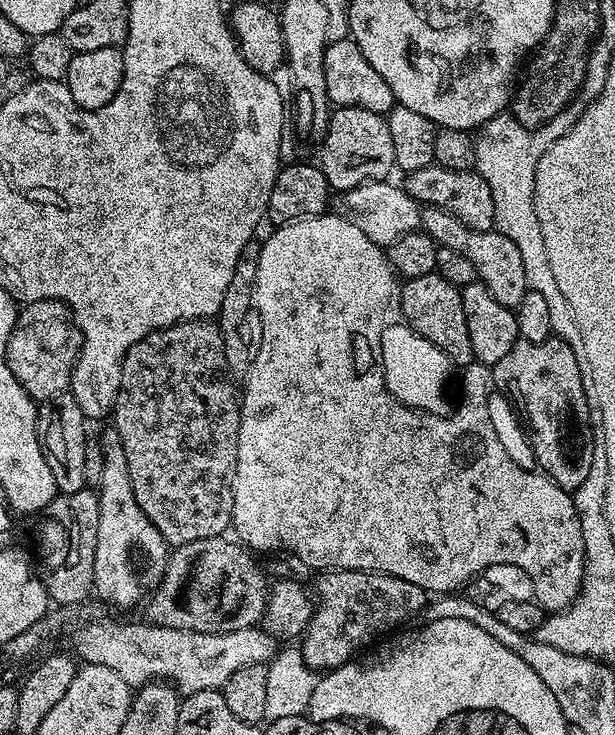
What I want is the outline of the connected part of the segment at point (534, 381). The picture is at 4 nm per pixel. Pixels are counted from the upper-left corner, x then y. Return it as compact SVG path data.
M555 338L546 342L526 342L519 339L510 354L506 354L502 362L491 365L491 369L495 391L508 395L509 402L516 407L517 414L528 427L528 440L532 443L532 456L536 459L535 467L549 476L564 492L576 493L578 486L582 486L582 481L586 479L586 474L590 474L590 462L594 458L594 429L588 422L590 394L584 388L585 380L574 358L574 350L570 350L564 340Z

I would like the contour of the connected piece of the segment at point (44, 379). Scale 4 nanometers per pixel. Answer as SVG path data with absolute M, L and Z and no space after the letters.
M39 300L19 309L8 339L7 362L28 396L37 402L49 400L69 391L81 343L80 330L68 305L61 300Z

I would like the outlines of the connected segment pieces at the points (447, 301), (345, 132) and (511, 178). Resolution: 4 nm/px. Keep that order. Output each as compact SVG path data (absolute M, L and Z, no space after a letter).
M436 272L422 274L422 278L404 280L398 288L398 304L403 323L434 346L443 349L453 365L464 366L475 361L474 346L470 346L470 334L466 330L466 314L462 310L460 289L446 282Z
M337 107L328 117L328 129L319 148L318 166L326 174L329 189L341 188L344 194L364 184L387 181L396 168L390 126L378 112Z
M501 114L490 118L485 124L481 124L475 133L476 141L476 167L475 171L486 178L486 186L490 186L490 194L494 198L494 228L501 232L514 246L518 246L522 254L522 266L526 269L526 282L529 289L542 294L542 299L566 300L562 290L558 290L558 281L554 279L550 271L550 258L546 258L546 242L542 242L542 226L538 226L538 214L534 210L534 174L536 173L536 140L533 133L526 126L522 126L516 117L511 114Z

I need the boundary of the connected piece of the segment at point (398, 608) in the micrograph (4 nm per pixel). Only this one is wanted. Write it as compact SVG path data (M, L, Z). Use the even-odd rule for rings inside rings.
M324 570L317 576L312 617L298 647L306 667L320 674L349 663L363 644L398 627L407 616L419 617L426 607L423 588L384 572Z

